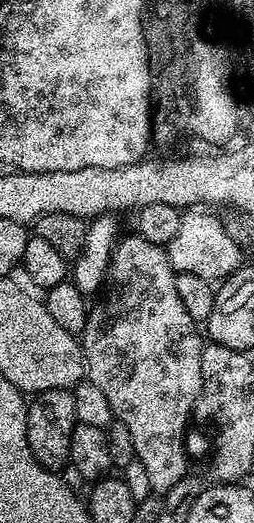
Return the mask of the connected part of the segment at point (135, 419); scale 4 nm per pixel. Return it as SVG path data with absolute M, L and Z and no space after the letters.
M130 235L130 237L122 236L118 240L117 246L113 248L113 254L109 260L107 288L104 290L104 293L106 292L105 301L99 302L97 306L94 304L90 308L89 318L85 324L85 332L83 334L83 352L88 380L93 381L95 387L99 387L99 391L103 391L103 395L107 395L107 403L111 403L111 411L114 418L120 424L125 425L127 431L131 431L131 443L135 443L135 459L139 463L143 463L143 468L147 470L147 479L151 479L153 493L157 495L168 492L169 489L185 479L190 472L189 461L185 458L185 428L189 425L189 417L191 421L191 418L194 416L197 408L197 396L201 394L201 351L203 348L203 337L201 341L200 335L197 334L197 329L199 329L198 322L193 321L191 315L187 315L187 307L183 307L183 299L179 299L179 291L175 291L176 278L177 273L174 272L166 250L162 246L155 243L147 243L147 239L136 235Z

